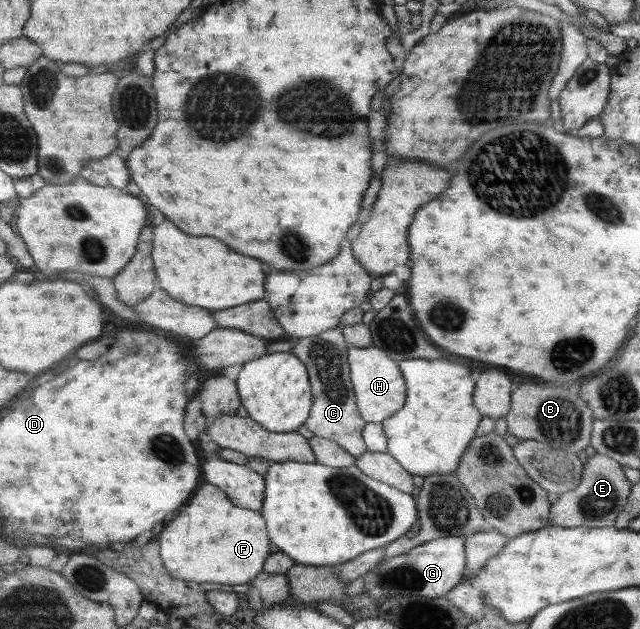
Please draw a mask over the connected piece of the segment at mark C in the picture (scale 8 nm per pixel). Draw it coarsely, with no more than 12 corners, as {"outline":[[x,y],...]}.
{"outline":[[341,327],[295,340],[314,402],[305,425],[367,451]]}

